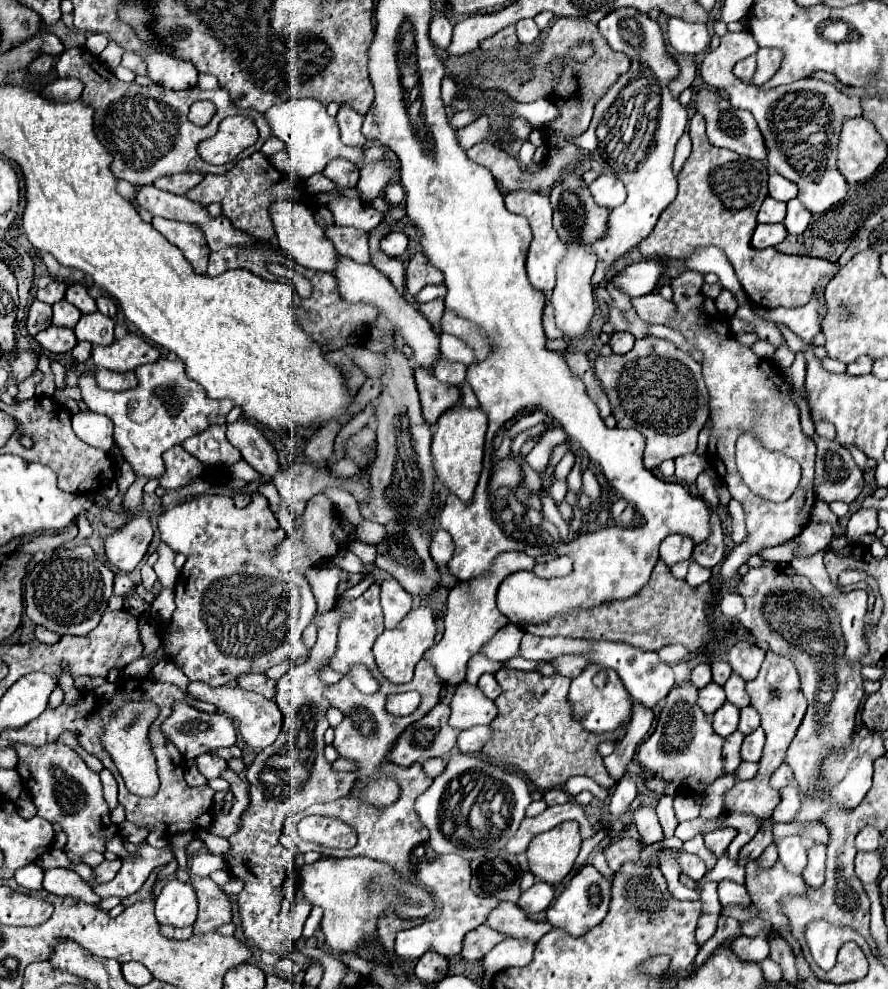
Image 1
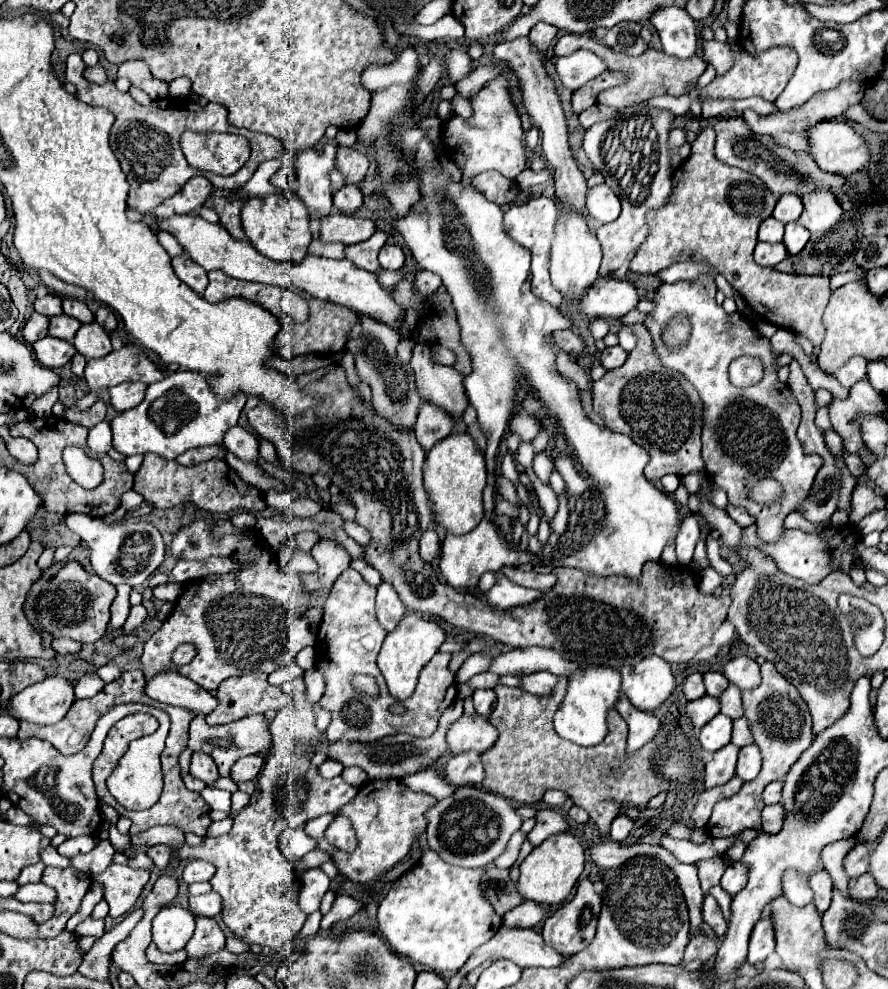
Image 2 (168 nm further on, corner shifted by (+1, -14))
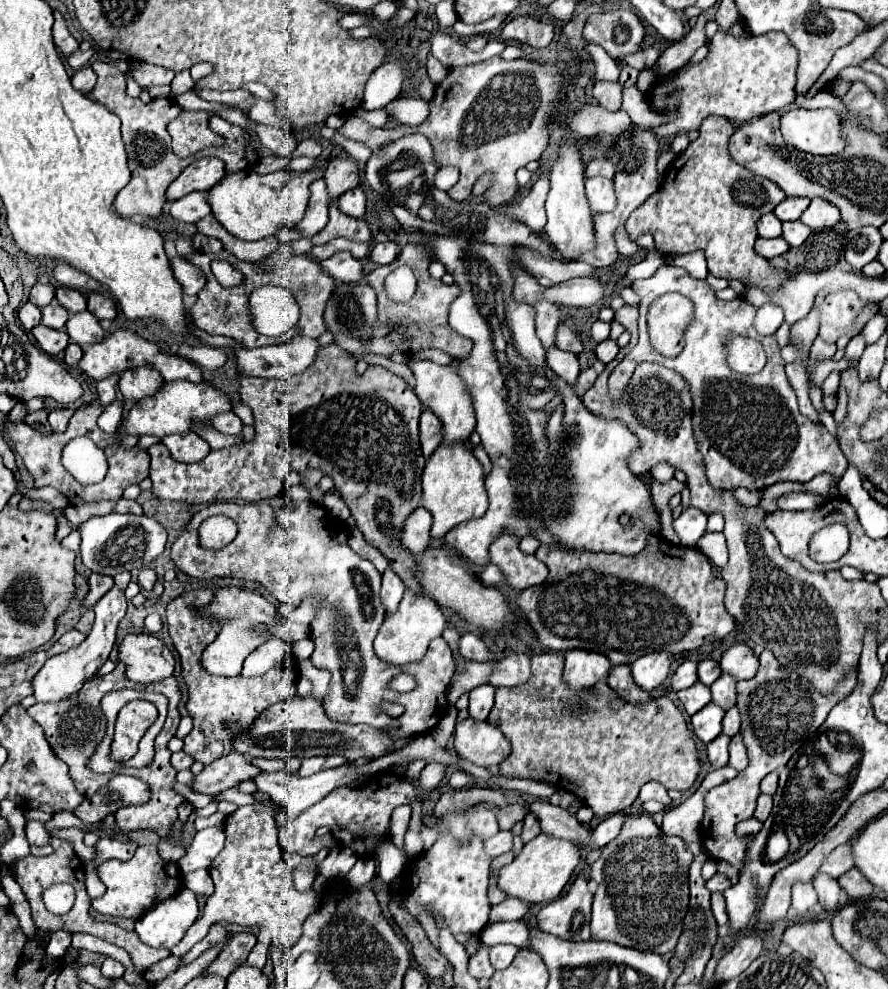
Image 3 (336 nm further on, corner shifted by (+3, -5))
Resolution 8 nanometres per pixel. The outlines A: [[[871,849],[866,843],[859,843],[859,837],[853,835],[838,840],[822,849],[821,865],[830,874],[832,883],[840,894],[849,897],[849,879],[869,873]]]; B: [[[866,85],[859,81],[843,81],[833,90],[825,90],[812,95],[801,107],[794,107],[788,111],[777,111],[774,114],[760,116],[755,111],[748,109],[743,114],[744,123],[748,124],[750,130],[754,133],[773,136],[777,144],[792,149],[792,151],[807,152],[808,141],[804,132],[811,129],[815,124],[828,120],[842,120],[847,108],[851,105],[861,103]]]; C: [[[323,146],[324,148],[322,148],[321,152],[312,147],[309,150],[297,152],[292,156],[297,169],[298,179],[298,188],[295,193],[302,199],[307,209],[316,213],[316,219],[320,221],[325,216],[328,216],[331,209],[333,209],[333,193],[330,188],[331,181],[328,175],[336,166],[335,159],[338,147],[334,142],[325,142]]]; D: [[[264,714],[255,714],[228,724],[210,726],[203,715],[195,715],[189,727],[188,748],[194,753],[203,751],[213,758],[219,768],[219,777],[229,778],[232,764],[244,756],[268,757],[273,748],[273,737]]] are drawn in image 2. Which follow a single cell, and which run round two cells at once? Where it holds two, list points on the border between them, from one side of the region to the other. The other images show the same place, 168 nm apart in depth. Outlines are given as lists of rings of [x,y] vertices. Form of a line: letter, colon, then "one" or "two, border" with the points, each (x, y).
A: two, border (858, 843), (845, 854), (842, 861), (843, 871), (849, 878)
B: one
C: one
D: one

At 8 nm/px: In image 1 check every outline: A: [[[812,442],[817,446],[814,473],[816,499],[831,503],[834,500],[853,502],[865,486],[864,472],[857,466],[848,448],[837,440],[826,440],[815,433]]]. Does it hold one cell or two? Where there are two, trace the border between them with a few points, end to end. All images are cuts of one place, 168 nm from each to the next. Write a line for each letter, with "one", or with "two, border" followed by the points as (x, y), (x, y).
A: one

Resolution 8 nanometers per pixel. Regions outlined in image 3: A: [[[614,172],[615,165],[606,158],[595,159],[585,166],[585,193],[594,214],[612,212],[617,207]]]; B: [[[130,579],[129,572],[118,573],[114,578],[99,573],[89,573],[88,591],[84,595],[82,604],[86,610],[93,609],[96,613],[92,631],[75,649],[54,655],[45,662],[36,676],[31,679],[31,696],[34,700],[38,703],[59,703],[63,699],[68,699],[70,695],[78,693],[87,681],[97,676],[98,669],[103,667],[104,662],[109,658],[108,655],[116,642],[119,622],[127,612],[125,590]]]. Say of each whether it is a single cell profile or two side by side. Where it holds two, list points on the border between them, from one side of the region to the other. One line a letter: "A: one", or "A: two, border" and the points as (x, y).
A: two, border (585, 176), (605, 175), (612, 179)
B: two, border (113, 578), (111, 587), (93, 605), (93, 608)

